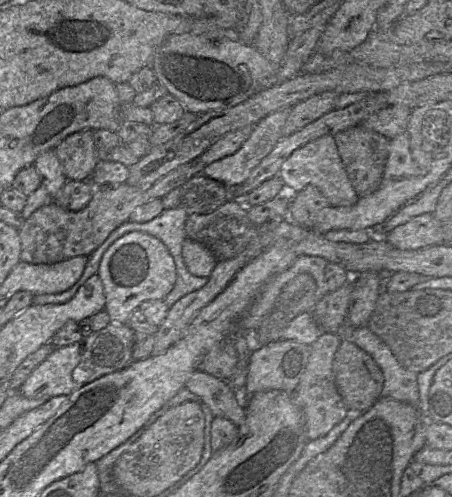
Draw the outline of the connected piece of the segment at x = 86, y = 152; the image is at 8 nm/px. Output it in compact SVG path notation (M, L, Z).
M86 129L70 134L53 150L68 180L89 180L98 162L93 130Z

